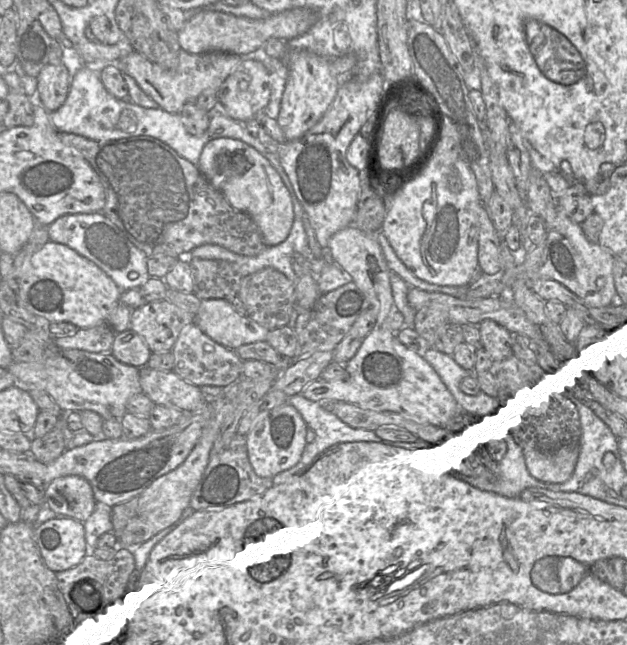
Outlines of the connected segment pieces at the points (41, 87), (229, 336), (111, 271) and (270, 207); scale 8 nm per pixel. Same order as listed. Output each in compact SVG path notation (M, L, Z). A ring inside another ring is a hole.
M63 62L44 66L37 77L39 103L49 112L59 109L67 98L70 80L70 73Z
M224 299L201 300L195 323L213 341L232 350L266 341L270 331L249 316L240 315L232 303Z
M101 212L63 215L49 225L48 232L51 241L67 245L95 263L122 291L131 288L140 289L150 278L146 254L134 246L118 227ZM131 272L138 273L138 278L131 280L129 278Z
M217 138L204 146L198 167L232 207L252 217L267 246L275 246L287 239L294 222L291 195L279 173L256 149L241 140Z

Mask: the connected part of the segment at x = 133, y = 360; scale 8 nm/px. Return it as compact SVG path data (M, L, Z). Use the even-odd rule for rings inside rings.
M132 329L116 333L112 345L112 355L118 361L141 368L147 365L151 354L144 339Z

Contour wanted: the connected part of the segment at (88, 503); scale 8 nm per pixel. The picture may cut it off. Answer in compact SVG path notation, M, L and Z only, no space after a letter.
M69 475L47 485L46 503L59 517L84 523L94 512L96 499L91 484L85 478Z

